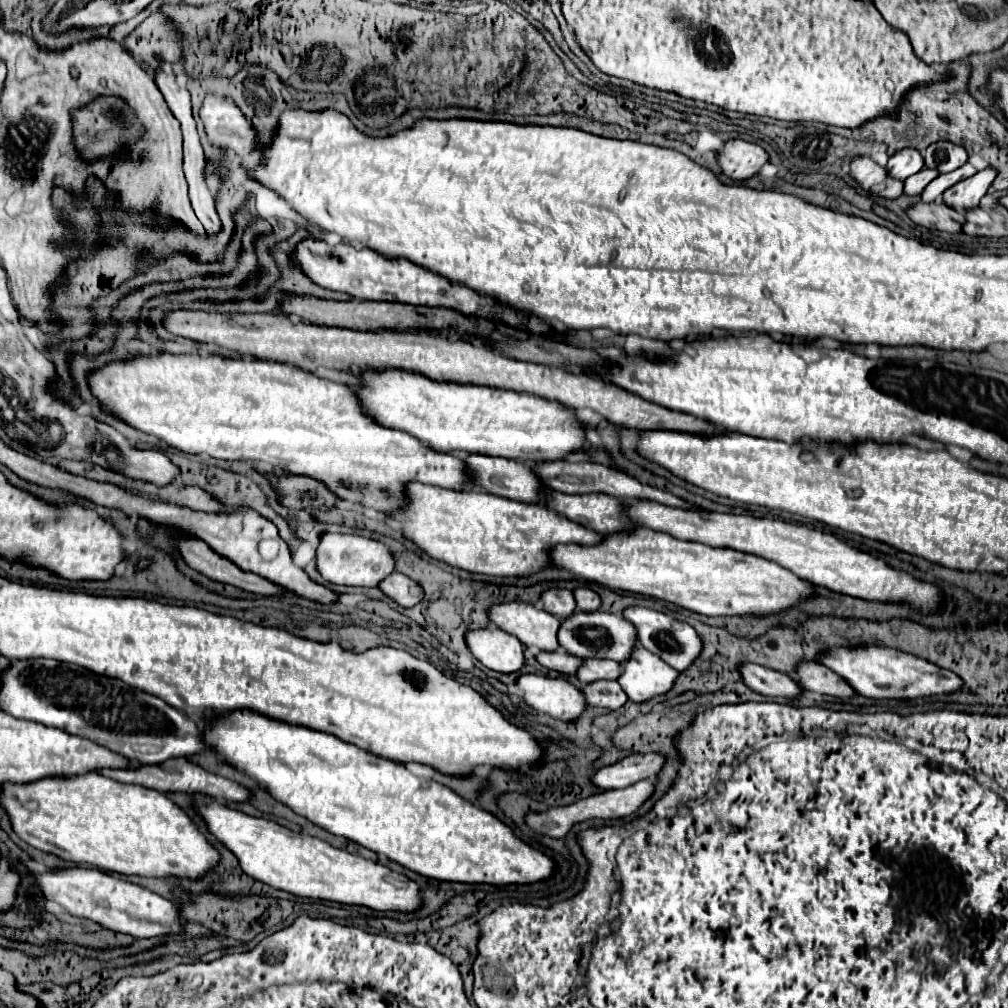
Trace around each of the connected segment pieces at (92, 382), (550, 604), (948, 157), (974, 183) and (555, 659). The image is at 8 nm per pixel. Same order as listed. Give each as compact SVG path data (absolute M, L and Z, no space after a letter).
M160 352L160 354L138 354L128 358L126 362L110 362L110 366L100 366L98 370L90 370L88 372L88 388L92 392L92 396L100 402L100 410L106 414L116 416L118 420L126 422L128 426L156 436L162 442L188 452L188 454L208 454L212 458L222 458L222 460L264 460L268 464L272 464L276 470L284 470L284 472L292 472L292 474L306 474L312 476L320 482L324 482L330 490L334 490L340 498L344 498L346 502L352 504L362 504L364 508L374 508L374 510L382 510L382 514L396 510L398 506L402 506L402 488L406 486L406 482L410 480L418 480L422 484L432 484L432 486L442 486L442 488L452 488L452 490L462 490L464 478L466 478L466 464L446 452L436 452L430 446L422 444L420 440L416 440L414 436L400 432L400 430L392 430L392 428L382 428L378 426L372 418L368 418L360 404L358 398L354 398L354 392L350 386L346 384L338 384L338 382L330 382L326 378L318 378L302 368L290 366L290 364L282 364L282 362L272 362L272 360L256 360L256 358L224 358L220 354L208 354L208 356L200 356L200 354L172 354L172 352Z
M550 588L540 596L540 604L546 612L556 614L558 618L566 618L576 610L576 600L568 588Z
M946 140L934 142L924 150L924 166L934 168L938 172L952 172L960 168L966 160L968 160L966 150Z
M994 168L980 170L974 176L954 184L952 188L948 188L942 194L942 198L954 210L970 210L970 208L978 206L980 198L988 192L988 188L994 182L994 178L996 178L996 170Z
M564 650L540 652L540 654L536 654L536 660L544 668L556 670L556 672L562 672L562 674L574 674L580 666L580 658L574 658L572 654L566 654Z

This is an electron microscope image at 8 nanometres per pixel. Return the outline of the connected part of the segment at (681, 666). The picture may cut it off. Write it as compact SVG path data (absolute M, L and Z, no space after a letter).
M628 606L622 610L622 616L634 624L634 628L638 630L638 642L648 648L650 652L658 654L668 666L674 666L678 672L680 670L686 670L700 654L702 650L702 642L696 634L696 630L686 624L686 622L680 622L676 618L670 618L666 616L664 612L658 612L658 610L652 610L652 608L644 608L644 606Z

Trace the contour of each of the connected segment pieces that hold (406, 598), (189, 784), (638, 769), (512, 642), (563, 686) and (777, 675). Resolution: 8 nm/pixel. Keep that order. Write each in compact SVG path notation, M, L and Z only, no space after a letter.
M400 572L390 574L390 578L384 578L378 586L386 596L396 600L404 608L414 606L422 600L422 588L412 578L408 578L406 574L400 574Z
M170 758L162 764L132 764L132 768L98 768L98 774L118 780L118 782L126 782L126 784L142 784L146 788L154 788L160 792L200 792L200 794L208 794L212 798L228 798L234 802L244 802L248 800L248 790L242 788L240 784L226 780L222 776L216 776L212 772L206 772L202 766L192 764L188 758Z
M654 752L632 754L632 756L626 756L622 762L616 762L612 766L596 768L590 782L592 782L592 786L602 788L602 790L626 788L638 780L644 780L644 778L658 774L662 764L664 764L662 754L654 754Z
M478 628L464 634L468 650L490 670L516 672L524 664L522 644L500 628Z
M522 674L516 686L524 694L524 702L558 720L576 720L584 710L582 692L562 678L550 678L542 674Z
M742 664L738 666L742 682L752 688L754 692L762 696L784 696L784 698L798 698L802 694L802 688L796 680L792 680L788 674L764 668L760 664Z

